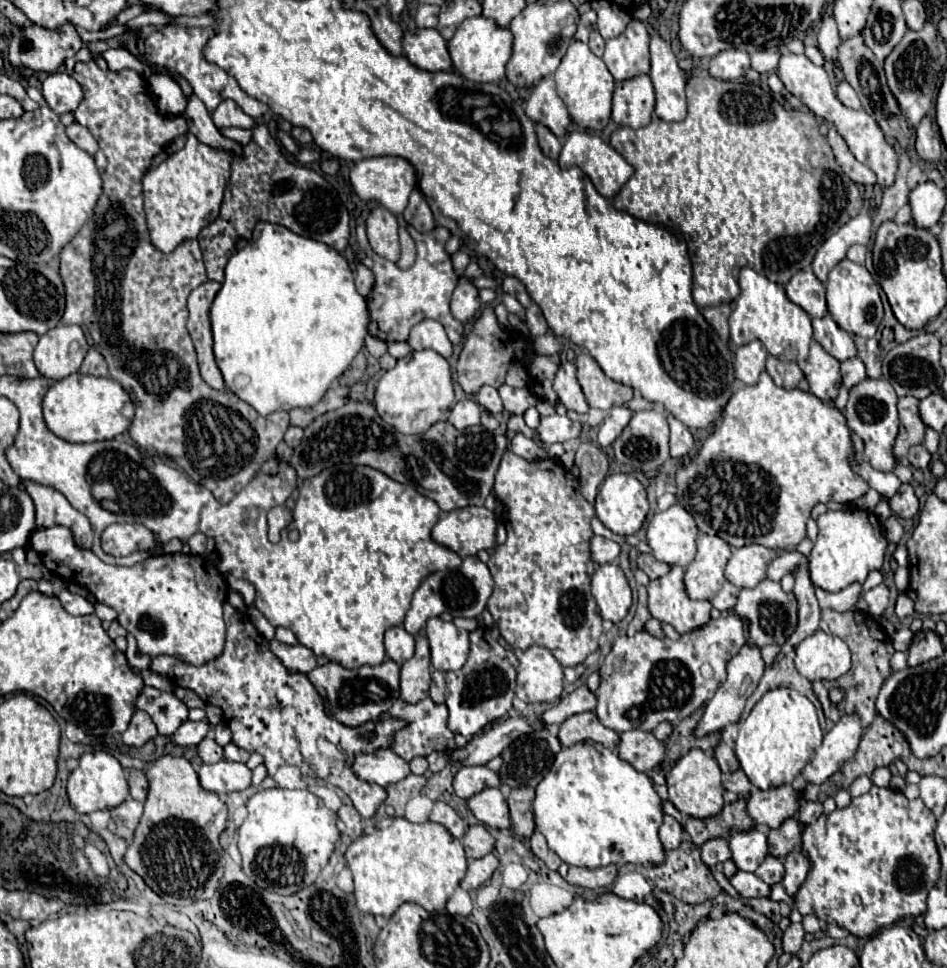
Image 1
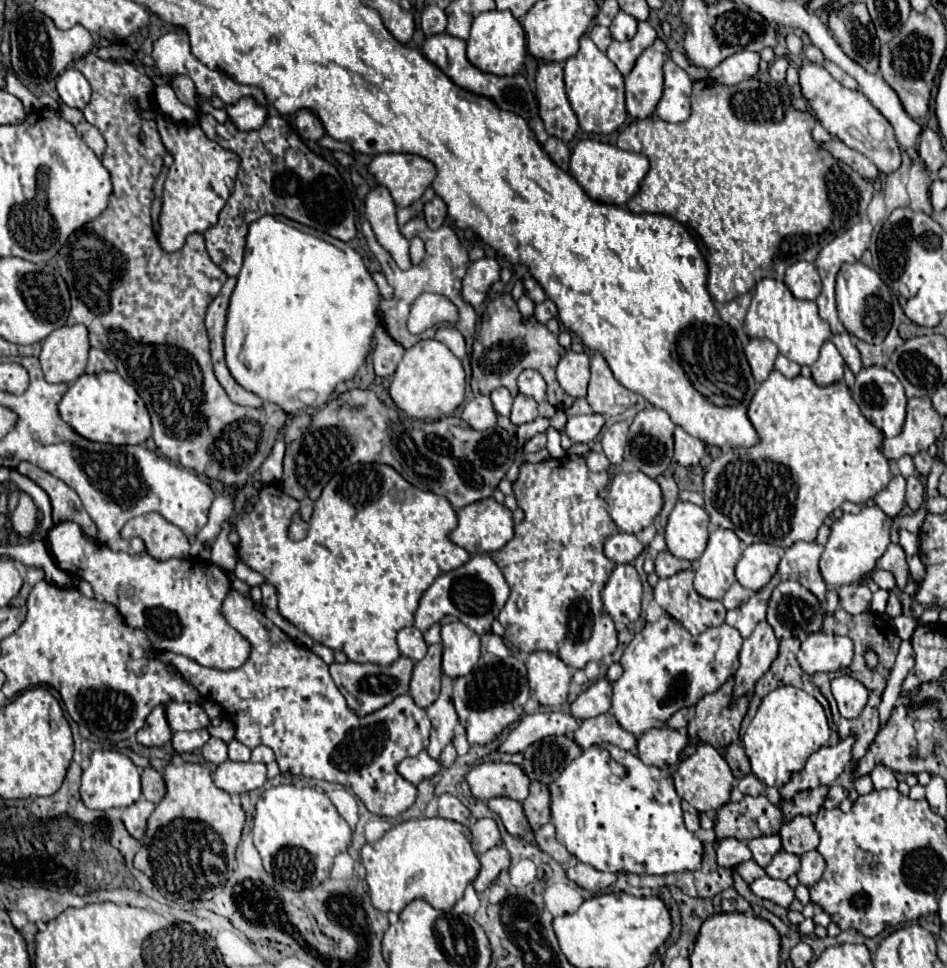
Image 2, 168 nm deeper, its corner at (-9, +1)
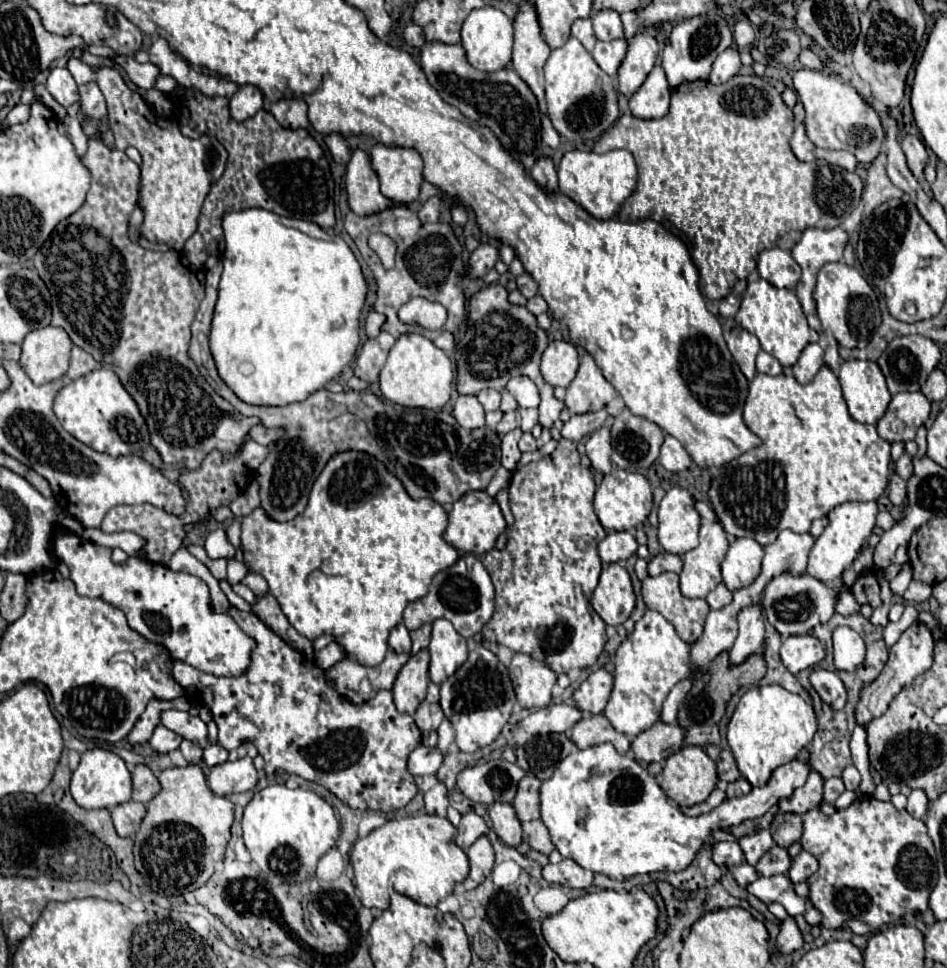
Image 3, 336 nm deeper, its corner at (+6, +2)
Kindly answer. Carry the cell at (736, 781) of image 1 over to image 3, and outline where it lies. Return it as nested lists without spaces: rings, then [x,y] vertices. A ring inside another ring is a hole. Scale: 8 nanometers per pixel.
[[[737,779],[733,783],[729,783],[727,787],[727,797],[737,797],[737,795],[743,795],[751,789],[751,785],[745,781],[745,779]]]

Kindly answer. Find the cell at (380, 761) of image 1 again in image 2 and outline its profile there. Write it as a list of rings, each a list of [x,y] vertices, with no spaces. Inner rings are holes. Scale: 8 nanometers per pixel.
[[[420,752],[418,756],[412,756],[412,758],[408,756],[408,758],[404,758],[404,760],[398,764],[396,770],[400,772],[400,776],[404,776],[404,780],[408,780],[408,782],[412,782],[412,784],[418,784],[420,780],[430,778],[432,774],[440,772],[442,768],[440,768],[438,760],[430,758],[426,752]]]

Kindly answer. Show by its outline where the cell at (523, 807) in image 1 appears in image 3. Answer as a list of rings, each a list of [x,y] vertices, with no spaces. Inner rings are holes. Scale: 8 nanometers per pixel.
[[[525,775],[519,781],[517,797],[513,801],[519,821],[539,819],[539,787],[541,787],[541,781],[535,775]]]

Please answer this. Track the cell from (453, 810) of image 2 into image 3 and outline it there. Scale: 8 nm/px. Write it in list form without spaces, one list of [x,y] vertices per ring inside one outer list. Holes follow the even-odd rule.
[[[437,781],[427,793],[425,793],[425,809],[429,815],[439,815],[439,817],[445,817],[445,811],[447,811],[447,787]]]

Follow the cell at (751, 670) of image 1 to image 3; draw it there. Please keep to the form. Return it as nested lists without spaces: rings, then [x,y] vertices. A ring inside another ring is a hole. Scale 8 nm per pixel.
[[[753,603],[749,607],[743,607],[737,615],[737,623],[739,623],[739,635],[729,651],[729,659],[733,665],[743,663],[751,653],[759,653],[763,647],[765,623],[761,605]]]

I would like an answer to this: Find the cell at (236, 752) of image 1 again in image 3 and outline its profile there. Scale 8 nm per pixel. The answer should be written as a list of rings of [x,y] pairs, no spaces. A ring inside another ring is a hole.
[[[211,743],[205,751],[203,751],[203,761],[207,767],[215,767],[219,763],[225,763],[227,761],[227,749],[223,749],[221,745],[217,743]]]

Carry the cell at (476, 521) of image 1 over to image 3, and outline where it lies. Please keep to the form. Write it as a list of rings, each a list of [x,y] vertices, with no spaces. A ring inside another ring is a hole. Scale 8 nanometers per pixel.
[[[473,491],[453,503],[453,511],[449,513],[449,525],[445,529],[445,541],[453,545],[459,551],[483,555],[491,551],[497,543],[497,537],[507,529],[507,523],[503,519],[503,513],[493,497],[489,497],[485,491]]]

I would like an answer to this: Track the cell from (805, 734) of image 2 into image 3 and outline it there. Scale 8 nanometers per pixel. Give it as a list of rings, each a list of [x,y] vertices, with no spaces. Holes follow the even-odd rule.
[[[755,685],[737,705],[737,711],[729,721],[727,741],[741,775],[753,787],[763,787],[777,767],[793,761],[799,755],[799,751],[813,739],[815,731],[817,719],[813,707],[799,695],[793,695],[777,685]]]

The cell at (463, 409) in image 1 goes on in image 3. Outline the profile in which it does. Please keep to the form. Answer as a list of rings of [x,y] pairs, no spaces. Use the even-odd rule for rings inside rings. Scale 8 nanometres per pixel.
[[[459,395],[459,399],[455,401],[453,417],[465,429],[485,427],[485,409],[473,395]]]

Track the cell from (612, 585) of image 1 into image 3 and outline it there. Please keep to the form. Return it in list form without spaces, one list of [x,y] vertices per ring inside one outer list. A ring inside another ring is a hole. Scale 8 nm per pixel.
[[[611,563],[603,569],[591,605],[607,625],[621,625],[635,609],[635,593],[627,569]]]

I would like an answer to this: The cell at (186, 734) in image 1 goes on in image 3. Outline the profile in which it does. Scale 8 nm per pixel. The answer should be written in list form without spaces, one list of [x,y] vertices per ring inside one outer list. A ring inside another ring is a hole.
[[[157,725],[155,731],[153,731],[153,737],[151,737],[149,745],[151,745],[151,749],[157,751],[157,753],[169,753],[169,751],[177,749],[181,741],[183,741],[181,735],[177,735],[175,731],[169,731],[167,727]]]

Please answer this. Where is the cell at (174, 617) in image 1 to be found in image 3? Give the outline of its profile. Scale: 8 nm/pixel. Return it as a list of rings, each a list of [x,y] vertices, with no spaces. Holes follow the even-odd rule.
[[[59,533],[53,541],[53,551],[57,559],[67,563],[71,571],[71,581],[77,587],[77,593],[83,597],[99,597],[117,609],[121,609],[129,621],[129,627],[141,633],[145,639],[165,645],[167,651],[175,661],[183,661],[203,673],[219,675],[219,677],[239,677],[247,671],[249,659],[253,649],[257,647],[255,639],[245,635],[241,627],[235,623],[235,619],[229,613],[215,613],[211,607],[211,595],[209,587],[203,579],[197,579],[189,573],[175,573],[167,569],[165,565],[141,561],[137,557],[129,557],[125,563],[113,563],[111,551],[107,547],[101,547],[89,539],[83,539],[73,533]]]

